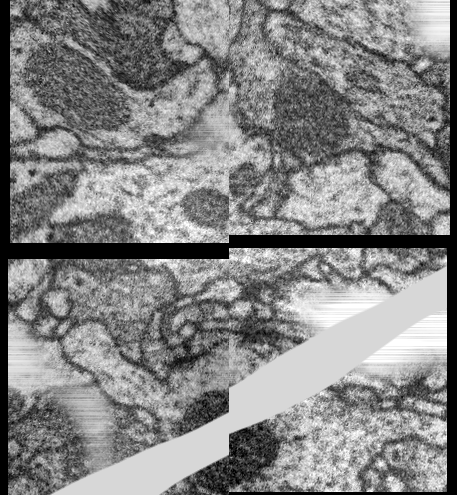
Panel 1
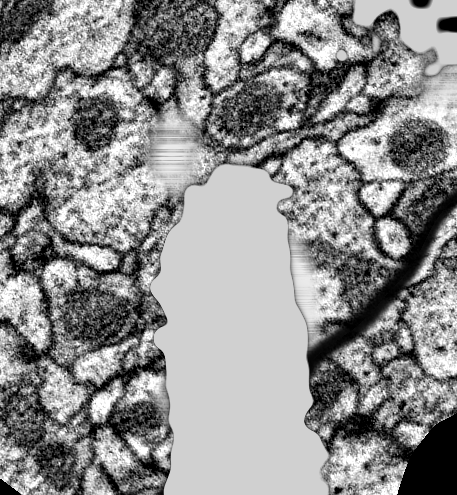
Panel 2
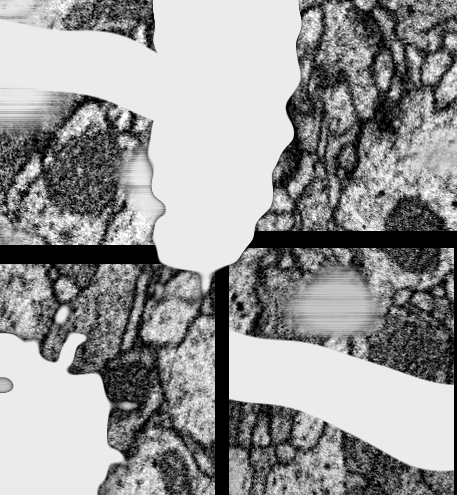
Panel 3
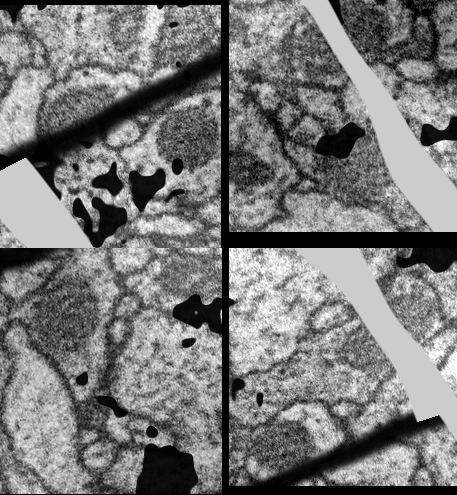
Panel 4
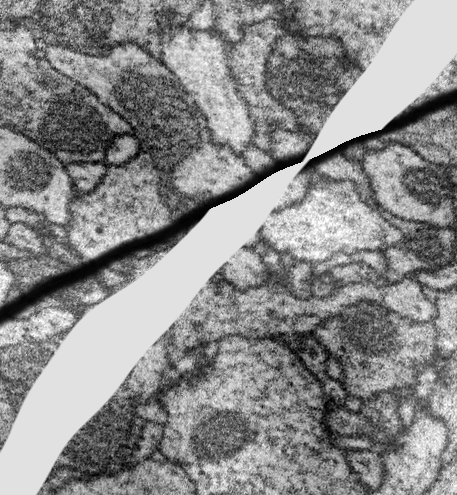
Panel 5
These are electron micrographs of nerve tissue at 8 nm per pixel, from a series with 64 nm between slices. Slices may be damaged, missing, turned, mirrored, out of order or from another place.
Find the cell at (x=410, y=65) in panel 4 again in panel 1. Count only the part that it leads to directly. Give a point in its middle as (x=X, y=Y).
(x=247, y=443)

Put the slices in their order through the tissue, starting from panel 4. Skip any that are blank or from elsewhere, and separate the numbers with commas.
4, 2, 5, 3, 1

